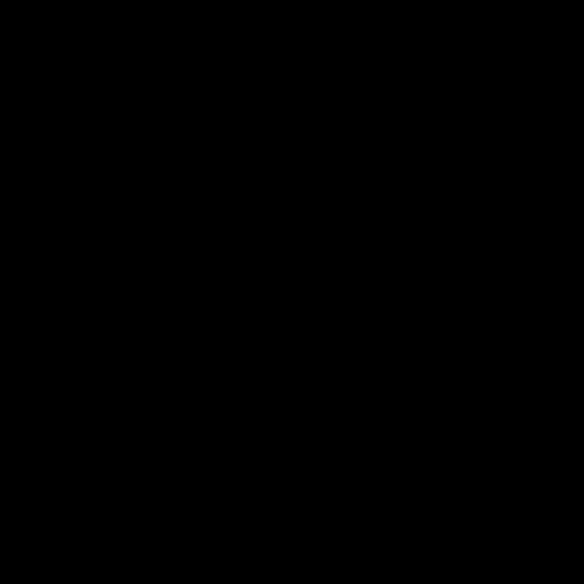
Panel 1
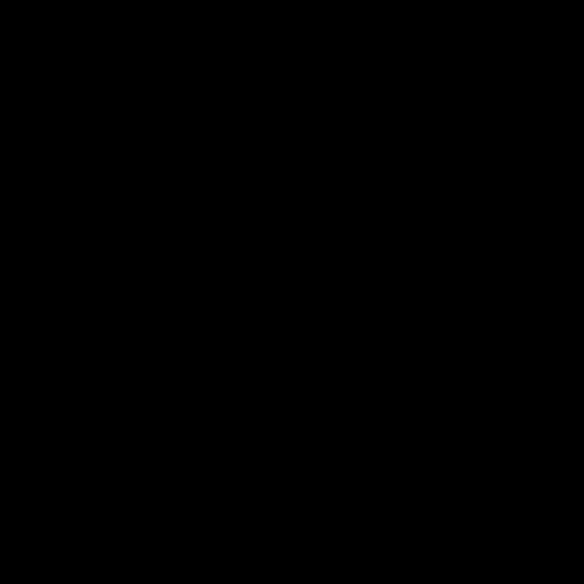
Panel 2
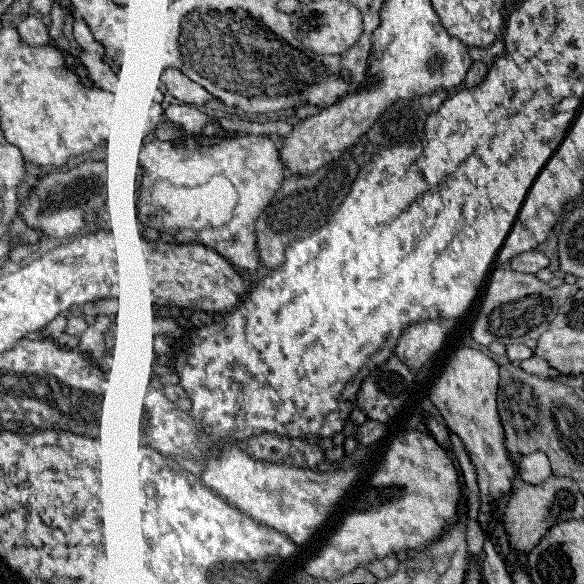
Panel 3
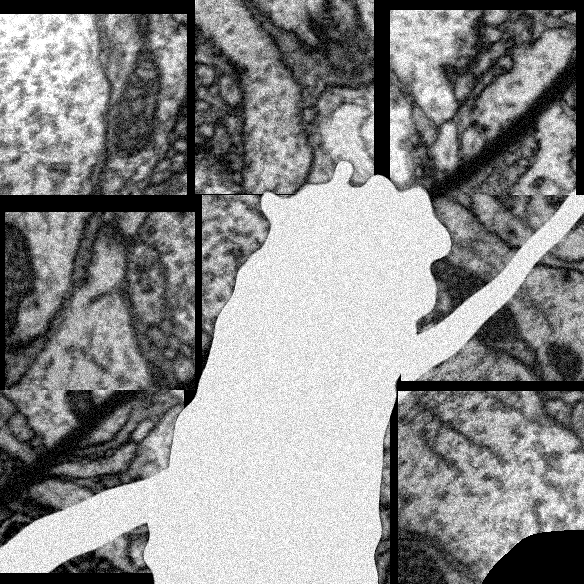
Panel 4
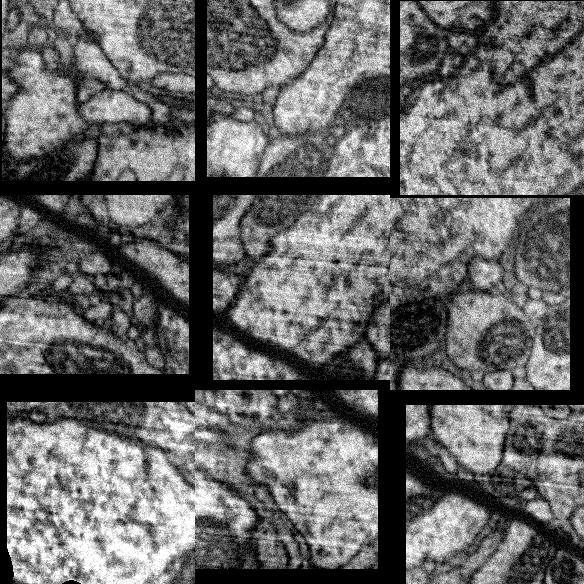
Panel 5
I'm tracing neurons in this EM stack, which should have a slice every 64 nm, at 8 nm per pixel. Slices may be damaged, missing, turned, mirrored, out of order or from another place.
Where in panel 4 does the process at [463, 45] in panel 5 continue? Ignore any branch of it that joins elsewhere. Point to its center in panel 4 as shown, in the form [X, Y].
[579, 423]

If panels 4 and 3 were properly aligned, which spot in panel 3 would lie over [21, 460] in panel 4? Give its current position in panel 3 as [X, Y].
[421, 578]

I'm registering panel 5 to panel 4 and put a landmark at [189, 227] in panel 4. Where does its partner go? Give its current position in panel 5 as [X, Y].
[225, 356]

